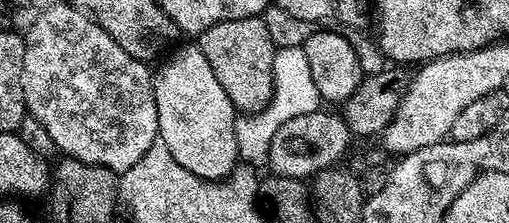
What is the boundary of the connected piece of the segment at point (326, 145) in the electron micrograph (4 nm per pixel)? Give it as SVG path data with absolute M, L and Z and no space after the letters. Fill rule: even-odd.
M328 108L306 112L306 116L294 116L294 120L282 124L274 132L274 140L268 145L267 169L278 178L311 179L323 170L331 170L347 152L352 133L339 113L331 114Z

